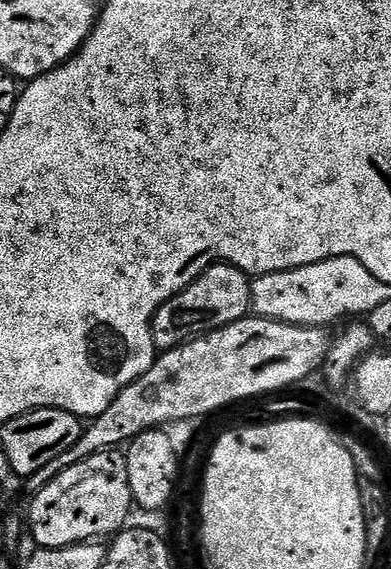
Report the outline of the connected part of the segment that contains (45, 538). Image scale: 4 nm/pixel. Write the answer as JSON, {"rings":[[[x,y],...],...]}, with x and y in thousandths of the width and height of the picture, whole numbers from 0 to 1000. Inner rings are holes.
{"rings":[[[263,791],[253,798],[228,801],[166,822],[166,830],[136,837],[136,844],[125,844],[125,851],[115,851],[105,865],[77,870],[74,882],[79,891],[69,896],[64,917],[97,965],[164,967],[179,960],[202,960],[210,953],[240,953],[274,944],[281,947],[327,923],[325,909],[332,907],[335,896],[340,898],[325,807],[294,791]]]}

